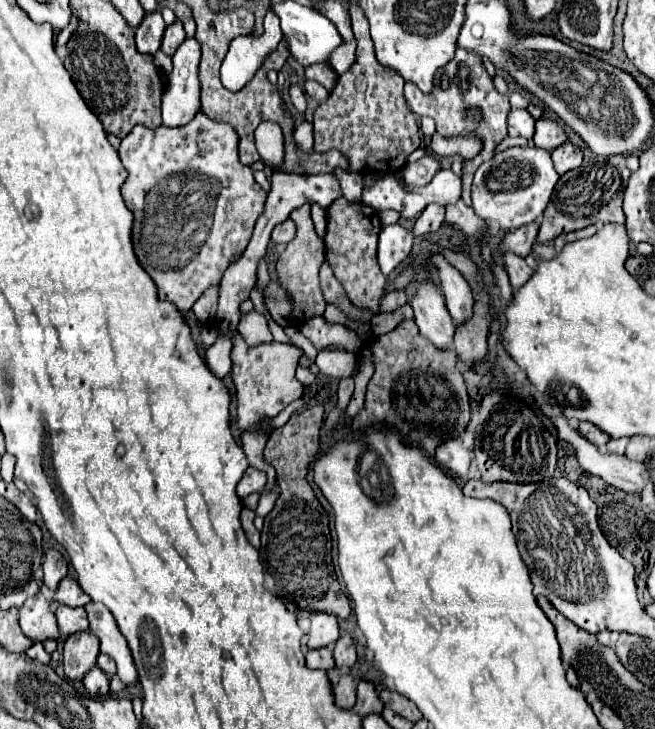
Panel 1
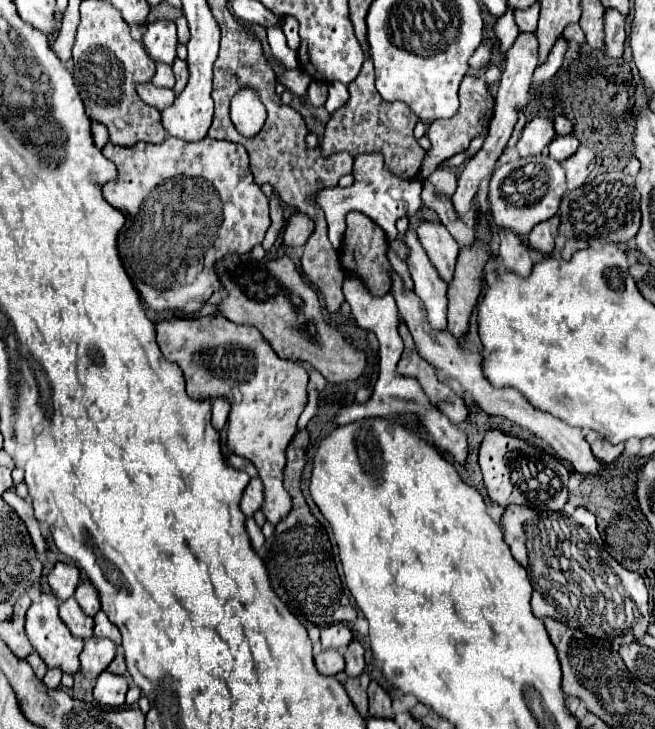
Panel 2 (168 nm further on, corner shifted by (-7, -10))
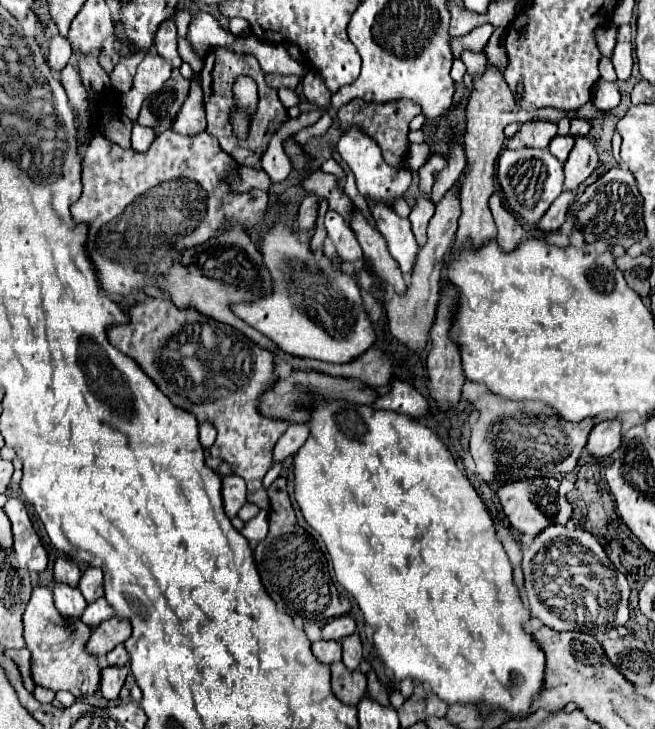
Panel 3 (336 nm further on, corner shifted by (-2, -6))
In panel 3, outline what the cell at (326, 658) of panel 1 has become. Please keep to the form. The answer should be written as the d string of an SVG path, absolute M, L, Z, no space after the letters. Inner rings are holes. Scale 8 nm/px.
M318 640L318 642L314 642L312 644L312 654L316 656L318 654L318 650L322 648L322 656L326 656L326 660L322 660L322 664L334 664L334 662L340 662L340 658L342 658L342 648L340 648L340 644L338 642L334 642L334 640Z

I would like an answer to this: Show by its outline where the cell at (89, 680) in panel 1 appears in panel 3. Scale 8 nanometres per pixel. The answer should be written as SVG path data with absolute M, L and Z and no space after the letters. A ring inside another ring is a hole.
M106 666L102 668L102 676L100 676L100 692L106 700L116 700L120 688L124 686L128 674L128 666L116 668L116 666Z

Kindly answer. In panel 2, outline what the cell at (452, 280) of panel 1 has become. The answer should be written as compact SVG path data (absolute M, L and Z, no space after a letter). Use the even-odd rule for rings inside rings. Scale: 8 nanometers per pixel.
M421 222L417 228L417 236L439 276L445 282L451 282L459 244L453 240L453 236L441 222Z

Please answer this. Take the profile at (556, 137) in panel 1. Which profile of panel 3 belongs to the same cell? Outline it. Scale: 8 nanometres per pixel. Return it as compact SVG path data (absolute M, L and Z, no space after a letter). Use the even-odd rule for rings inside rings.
M554 136L552 142L550 142L550 152L560 160L564 162L564 158L568 158L570 150L574 146L574 136Z

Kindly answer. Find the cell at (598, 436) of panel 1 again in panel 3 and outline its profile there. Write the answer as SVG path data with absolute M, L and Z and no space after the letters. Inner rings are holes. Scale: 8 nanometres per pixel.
M600 420L600 422L596 422L594 430L588 434L586 450L594 458L610 456L620 446L620 440L622 440L620 428L622 428L620 420Z

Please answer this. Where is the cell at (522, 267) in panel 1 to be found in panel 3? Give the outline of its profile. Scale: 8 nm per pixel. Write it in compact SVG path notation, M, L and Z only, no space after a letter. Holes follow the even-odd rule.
M492 194L490 198L490 210L498 228L498 236L496 242L504 252L512 252L516 250L516 246L520 246L524 230L522 224L506 210L506 206L502 204L502 198L498 194Z

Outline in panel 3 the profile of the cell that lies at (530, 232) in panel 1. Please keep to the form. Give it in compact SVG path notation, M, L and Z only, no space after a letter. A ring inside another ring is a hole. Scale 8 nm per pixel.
M562 192L554 202L552 206L546 210L546 214L540 218L538 222L538 230L548 234L548 232L556 232L562 224L564 224L564 218L566 218L566 210L570 206L570 202L574 200L574 194L572 192Z

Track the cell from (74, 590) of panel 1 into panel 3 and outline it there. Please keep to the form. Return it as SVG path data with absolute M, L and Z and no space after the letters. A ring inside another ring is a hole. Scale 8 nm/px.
M86 568L86 572L82 574L82 578L78 582L78 590L82 592L82 596L86 598L88 604L102 598L102 594L104 594L104 590L102 590L102 570L100 568Z

